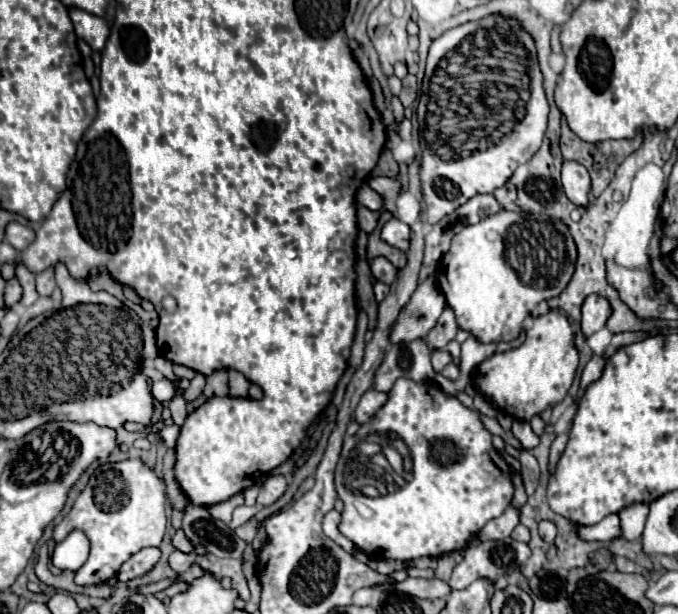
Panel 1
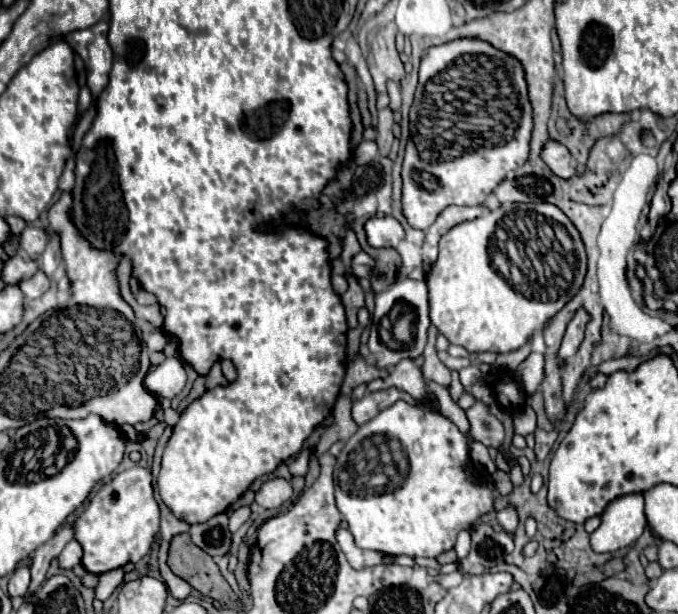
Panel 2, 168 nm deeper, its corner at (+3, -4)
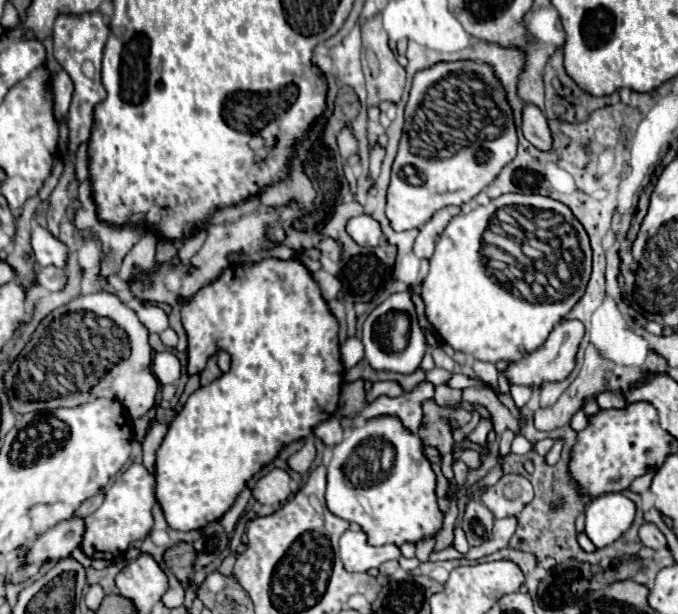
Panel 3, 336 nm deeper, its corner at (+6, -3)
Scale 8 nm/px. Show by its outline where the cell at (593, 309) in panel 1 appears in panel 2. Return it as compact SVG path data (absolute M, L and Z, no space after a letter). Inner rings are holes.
M579 309L575 313L575 317L571 319L571 323L567 325L565 337L563 337L563 341L559 345L559 351L557 351L557 357L561 361L565 361L565 359L569 359L569 357L573 357L577 353L577 349L579 349L579 345L583 341L583 331L585 331L587 321L589 321L589 315L583 309Z

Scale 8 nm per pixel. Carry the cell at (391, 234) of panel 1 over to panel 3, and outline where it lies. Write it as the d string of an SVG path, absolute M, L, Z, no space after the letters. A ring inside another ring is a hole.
M368 214L350 218L346 230L354 238L354 242L358 242L360 246L378 246L384 238L380 222L374 220L372 216L368 216Z

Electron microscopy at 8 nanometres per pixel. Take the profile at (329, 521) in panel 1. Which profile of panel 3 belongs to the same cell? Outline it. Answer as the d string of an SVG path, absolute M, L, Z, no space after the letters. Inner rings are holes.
M346 530L340 536L340 556L348 572L368 572L388 560L398 560L402 554L396 546L368 546L364 532Z

